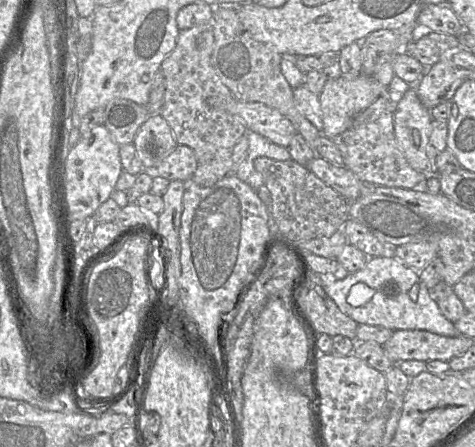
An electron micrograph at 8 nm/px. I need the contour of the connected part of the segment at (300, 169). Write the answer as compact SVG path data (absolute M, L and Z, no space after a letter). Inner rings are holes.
M257 157L254 167L264 178L270 195L270 215L278 226L282 242L299 243L329 237L342 230L344 223L350 218L349 201L296 161Z

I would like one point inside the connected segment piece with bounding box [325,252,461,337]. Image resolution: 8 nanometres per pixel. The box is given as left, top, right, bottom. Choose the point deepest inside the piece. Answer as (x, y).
(387, 293)

